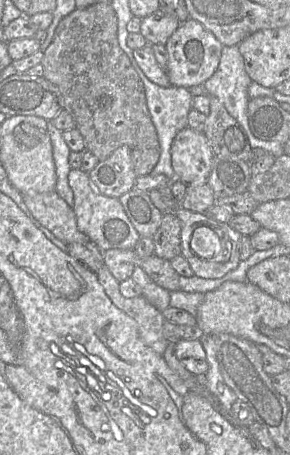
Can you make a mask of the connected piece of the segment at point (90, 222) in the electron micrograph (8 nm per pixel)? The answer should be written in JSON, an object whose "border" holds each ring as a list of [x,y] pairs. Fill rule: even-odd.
{"border":[[[71,168],[68,182],[74,195],[72,209],[79,231],[103,251],[108,249],[134,250],[140,235],[128,219],[119,199],[99,193],[92,185],[88,173],[81,169]]]}

